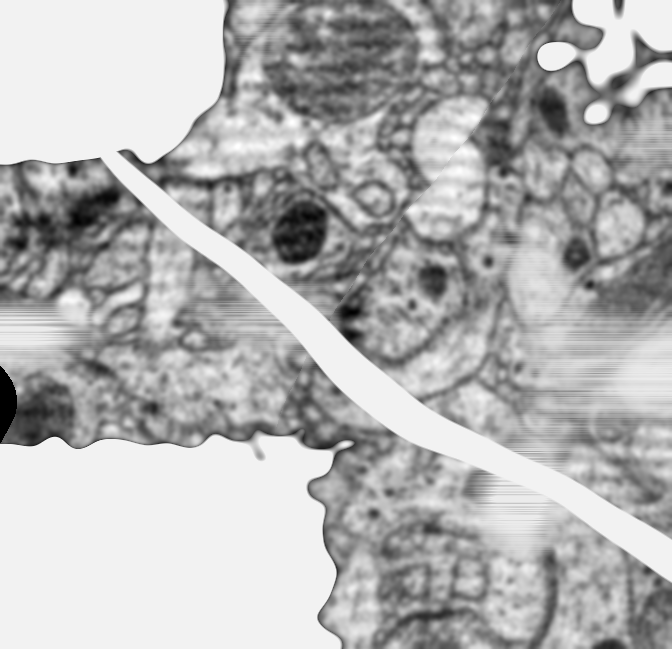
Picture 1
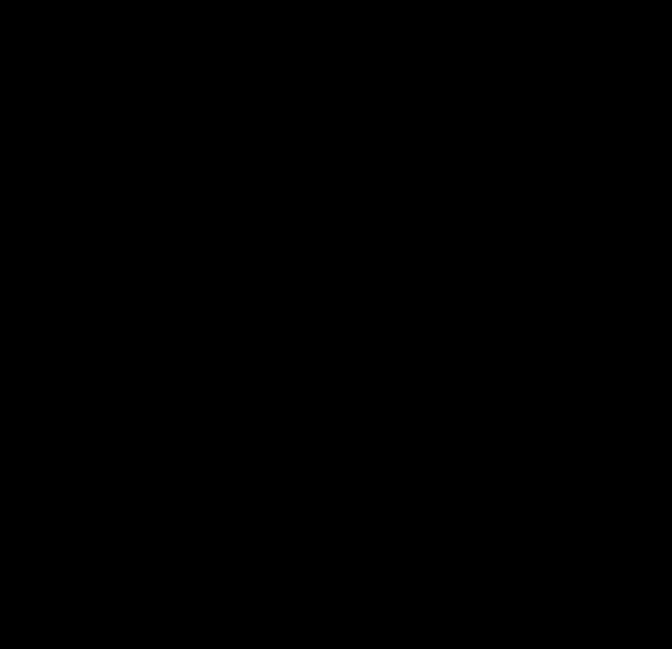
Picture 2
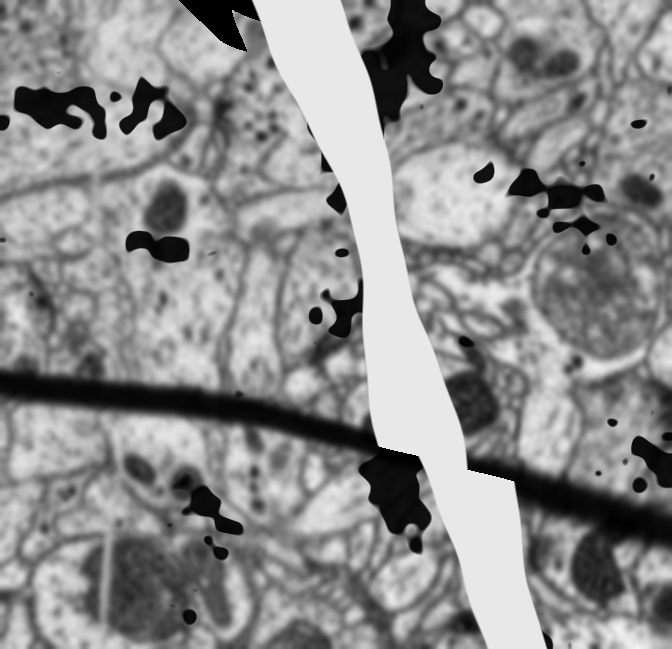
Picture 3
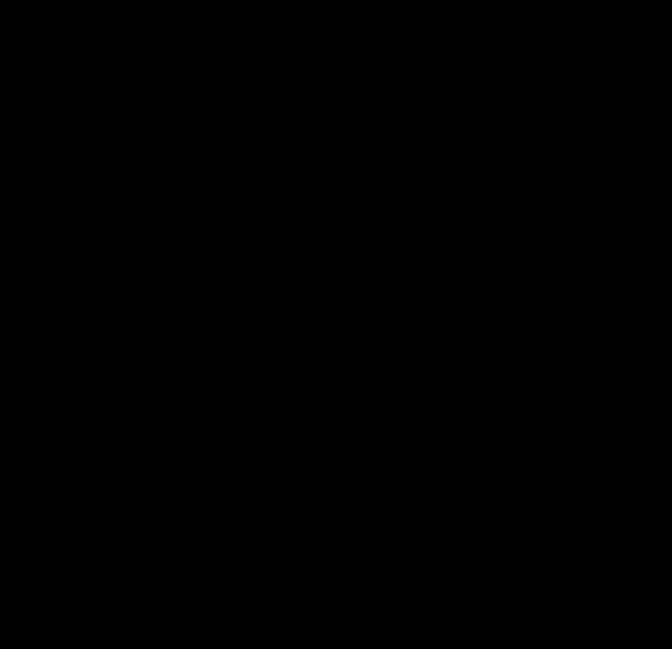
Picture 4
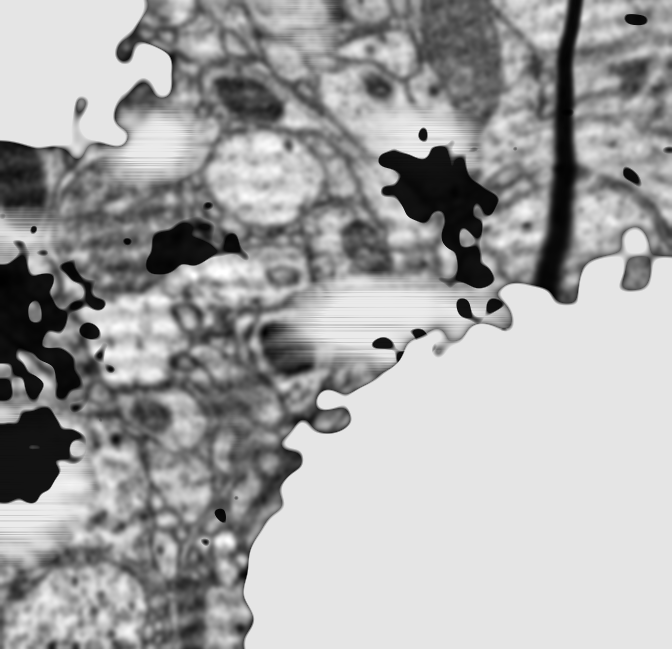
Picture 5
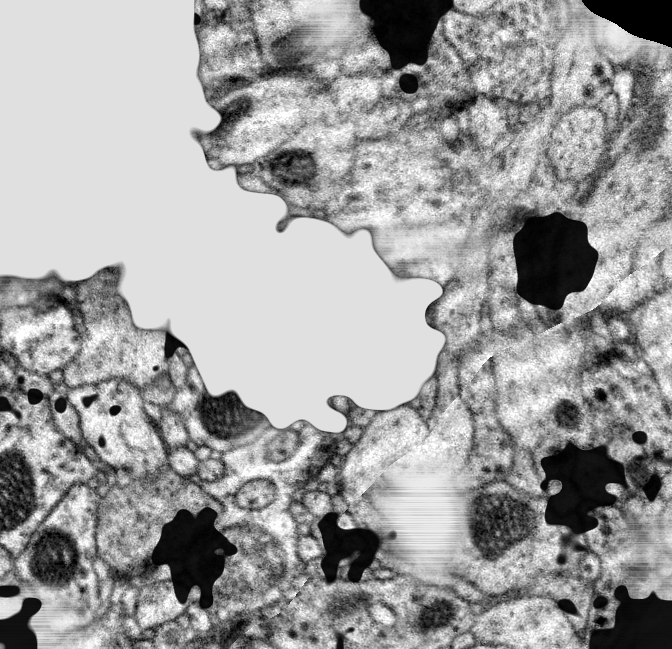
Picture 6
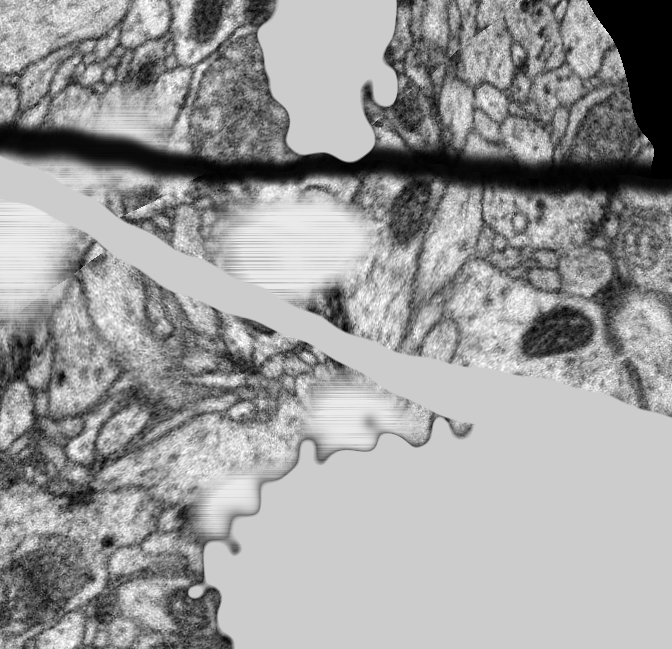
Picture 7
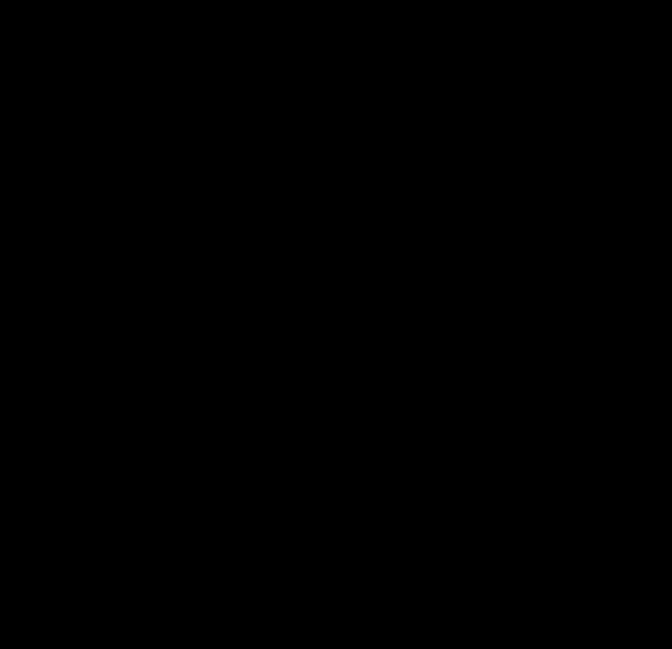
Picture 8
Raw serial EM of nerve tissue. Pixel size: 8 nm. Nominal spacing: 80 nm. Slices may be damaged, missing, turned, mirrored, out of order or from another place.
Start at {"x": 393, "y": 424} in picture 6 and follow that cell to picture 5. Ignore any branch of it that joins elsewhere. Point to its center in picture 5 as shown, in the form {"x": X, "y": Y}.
{"x": 266, "y": 178}

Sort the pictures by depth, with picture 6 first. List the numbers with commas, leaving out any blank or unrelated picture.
6, 3, 1, 7, 5

